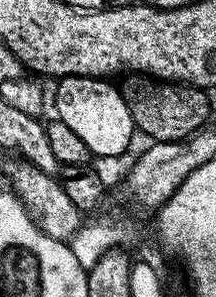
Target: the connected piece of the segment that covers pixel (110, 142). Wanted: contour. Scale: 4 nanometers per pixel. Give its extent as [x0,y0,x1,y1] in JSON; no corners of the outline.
[52,76,136,156]

